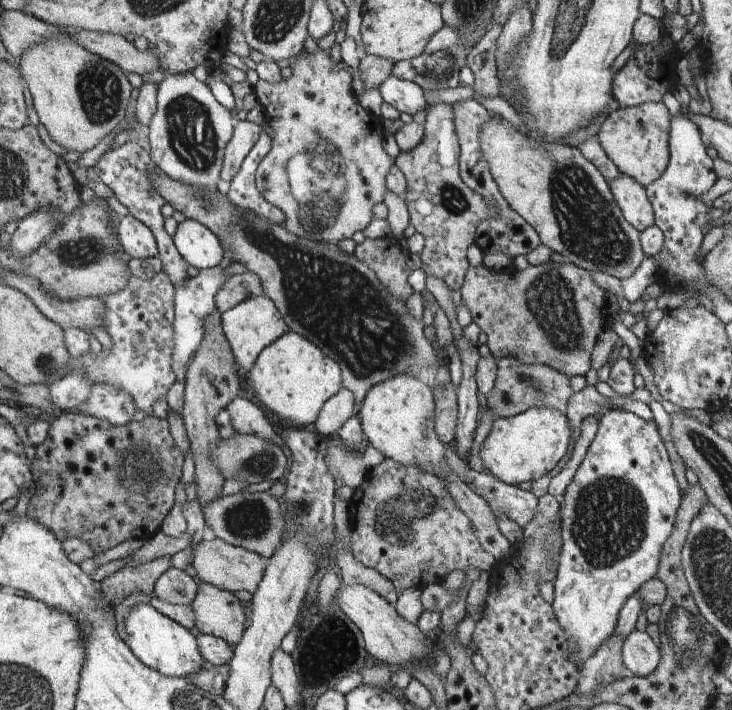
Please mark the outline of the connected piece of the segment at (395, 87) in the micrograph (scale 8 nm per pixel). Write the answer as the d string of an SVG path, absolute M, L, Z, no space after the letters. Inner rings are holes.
M394 75L388 76L379 84L380 94L384 103L391 104L399 112L406 112L414 116L419 111L430 105L426 94L417 81L400 80Z

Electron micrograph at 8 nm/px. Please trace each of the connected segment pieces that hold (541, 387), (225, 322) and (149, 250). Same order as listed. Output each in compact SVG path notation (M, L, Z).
M514 357L497 359L497 377L493 390L483 398L484 406L497 417L511 417L532 407L554 408L566 414L568 401L574 395L570 377L543 364L524 364Z
M266 295L251 296L250 298L246 298L244 302L240 302L238 306L234 306L234 308L221 313L221 326L238 366L242 366L246 371L254 368L254 364L257 363L261 352L269 344L281 339L289 331L289 325L286 324L281 310Z
M130 214L122 217L117 228L122 249L131 258L150 258L159 254L157 238L148 225Z

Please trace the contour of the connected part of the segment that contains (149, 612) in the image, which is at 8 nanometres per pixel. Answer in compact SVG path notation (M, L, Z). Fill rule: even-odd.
M151 604L134 606L128 612L124 624L126 624L126 634L128 634L126 642L142 664L149 665L150 668L166 676L185 679L202 670L205 660L197 637L178 622L160 614L152 608Z

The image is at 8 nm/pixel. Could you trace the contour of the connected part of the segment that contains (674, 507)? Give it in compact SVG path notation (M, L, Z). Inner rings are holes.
M620 408L608 410L599 418L595 438L559 504L563 542L558 554L557 575L553 580L552 608L560 628L566 632L568 639L576 642L574 662L578 664L578 671L582 670L583 662L616 630L618 614L626 600L642 584L656 577L660 552L674 528L682 493L655 422L646 422Z

